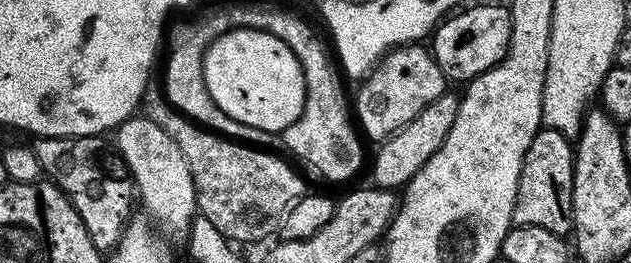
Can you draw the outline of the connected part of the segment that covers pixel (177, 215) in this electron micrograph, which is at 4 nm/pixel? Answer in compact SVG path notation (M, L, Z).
M142 116L128 118L114 131L113 137L119 141L118 153L123 155L123 161L131 171L138 201L143 201L148 216L159 225L161 233L186 235L197 214L195 185L189 164L185 164L185 156L181 156L175 141L157 128L157 124Z

